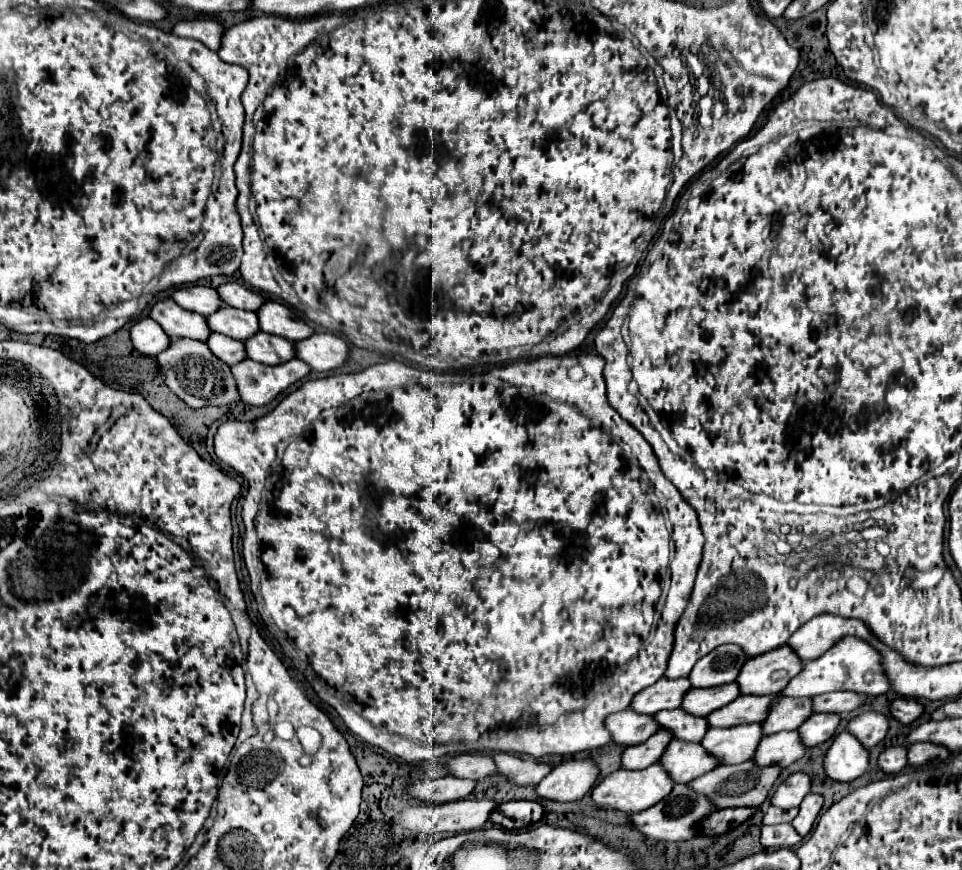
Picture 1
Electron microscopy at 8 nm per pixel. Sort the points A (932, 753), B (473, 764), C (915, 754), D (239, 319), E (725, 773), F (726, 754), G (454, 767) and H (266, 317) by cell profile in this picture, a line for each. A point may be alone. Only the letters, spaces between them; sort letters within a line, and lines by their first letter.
A C
B G
D
E
F
H

